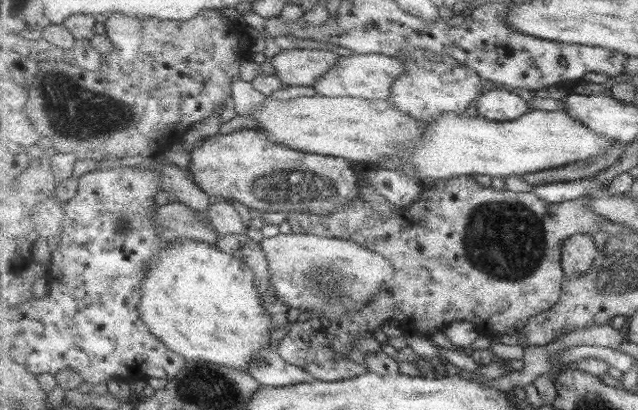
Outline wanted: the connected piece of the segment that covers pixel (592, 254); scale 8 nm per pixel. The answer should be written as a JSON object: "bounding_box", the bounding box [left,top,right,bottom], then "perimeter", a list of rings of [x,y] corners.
{"bounding_box":[562,234,598,277],"perimeter":[[[574,234],[563,243],[562,267],[567,277],[580,277],[594,264],[598,250],[592,234]]]}

